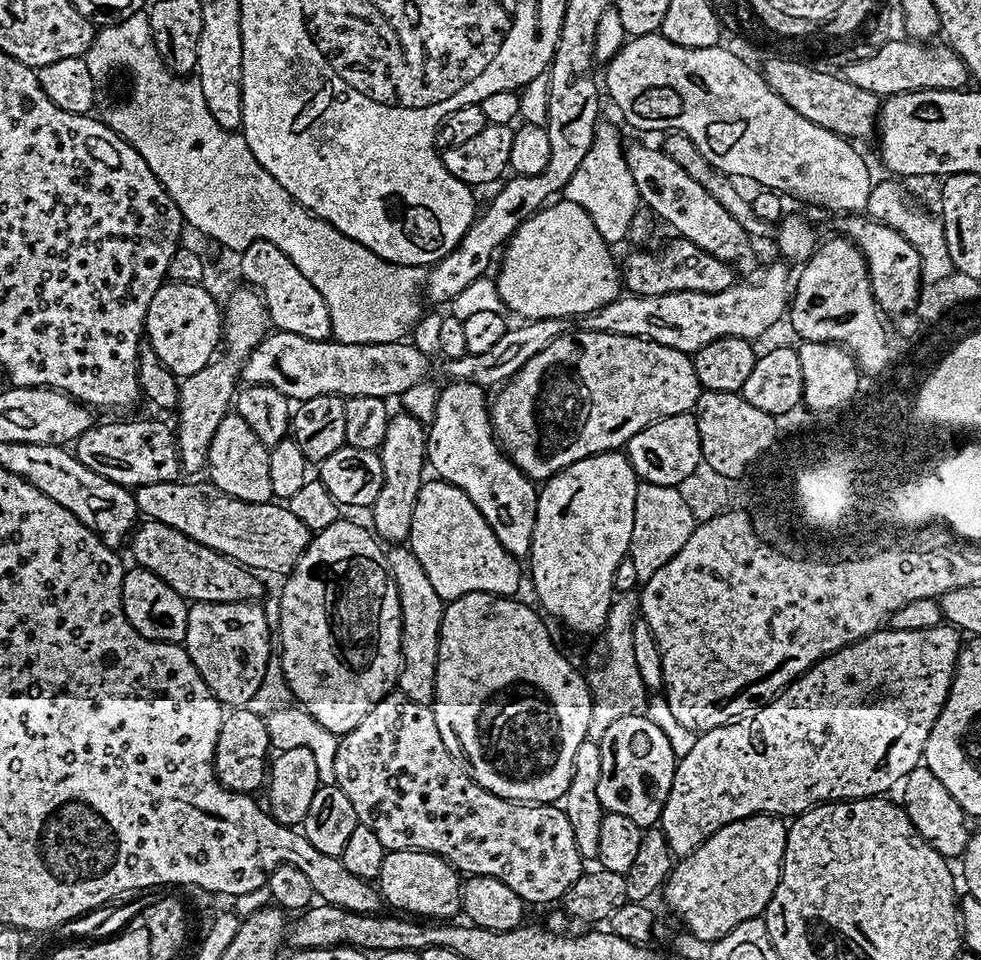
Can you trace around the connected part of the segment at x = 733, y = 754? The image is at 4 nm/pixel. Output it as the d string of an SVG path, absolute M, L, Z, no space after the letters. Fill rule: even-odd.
M947 622L922 630L898 630L891 626L884 626L868 636L862 637L861 640L855 640L846 648L839 648L836 652L831 652L829 656L823 656L821 660L801 672L776 699L760 705L751 714L739 717L717 728L711 728L709 732L699 733L694 746L690 749L690 754L677 759L674 782L670 786L666 806L662 806L660 815L658 827L664 831L664 837L670 846L673 857L688 856L694 850L698 850L698 846L702 846L702 842L706 842L706 838L710 838L719 828L747 816L771 814L781 818L792 818L808 808L815 808L817 804L827 804L834 800L860 800L864 796L891 793L888 791L895 784L897 787L904 777L910 774L910 770L914 770L921 763L926 738L930 734L938 714L944 708L948 691L952 689L952 677L956 675L956 664L961 651L962 633L959 628L954 628Z

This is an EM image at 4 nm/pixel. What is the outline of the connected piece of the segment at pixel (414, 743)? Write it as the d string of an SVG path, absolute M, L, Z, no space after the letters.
M399 694L383 696L372 707L370 714L366 714L366 718L362 718L362 722L358 722L358 726L354 730L339 737L334 761L334 774L336 775L335 784L343 790L346 798L350 798L350 806L354 806L357 821L370 826L370 830L374 830L374 834L378 834L378 842L382 842L382 846L387 851L433 852L443 860L449 860L452 867L461 873L472 876L489 876L490 878L498 878L498 882L506 882L506 886L510 886L510 890L514 890L514 894L518 894L521 900L529 905L548 904L551 900L563 901L566 890L570 890L570 886L574 886L574 882L578 882L578 878L586 871L586 861L580 855L578 842L574 842L574 830L570 826L570 818L566 818L563 807L556 804L521 804L518 800L507 800L490 794L474 779L460 757L450 754L450 750L446 750L446 742L442 742L442 734L438 734L438 722L434 722L434 714L427 704L416 704Z

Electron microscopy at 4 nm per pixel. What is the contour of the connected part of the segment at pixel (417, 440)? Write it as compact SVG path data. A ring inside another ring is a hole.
M393 415L389 419L386 438L378 449L384 481L382 490L378 490L378 498L370 509L373 524L371 527L381 541L407 541L410 534L410 520L414 518L414 502L418 502L420 485L426 479L424 470L426 471L427 450L428 434L425 425L420 425L412 416Z

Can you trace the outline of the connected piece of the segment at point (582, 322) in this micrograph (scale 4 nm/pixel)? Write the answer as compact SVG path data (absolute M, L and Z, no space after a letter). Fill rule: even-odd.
M784 260L777 261L767 268L760 284L733 283L726 290L716 293L680 291L650 297L619 296L610 303L604 304L598 311L590 312L581 317L578 324L583 331L642 337L645 340L656 341L660 345L670 346L671 349L678 349L689 354L694 354L702 346L721 337L756 340L756 337L768 331L781 317L782 319L785 317L789 301L799 280L799 267L790 265Z

